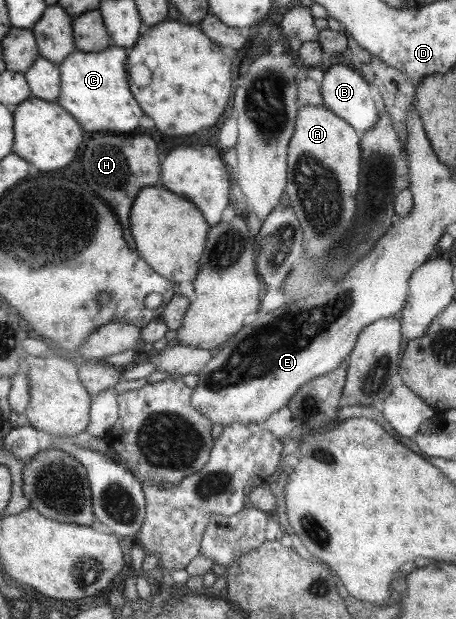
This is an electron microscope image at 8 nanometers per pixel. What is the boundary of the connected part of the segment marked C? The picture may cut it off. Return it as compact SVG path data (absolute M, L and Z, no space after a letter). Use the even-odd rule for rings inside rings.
M112 44L102 51L75 51L59 62L60 88L56 102L70 110L70 114L74 114L78 122L82 122L82 130L130 132L138 126L142 112L128 90L124 62L126 52Z

